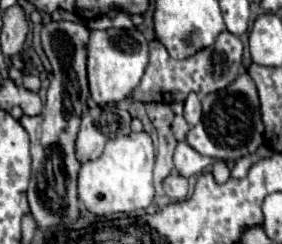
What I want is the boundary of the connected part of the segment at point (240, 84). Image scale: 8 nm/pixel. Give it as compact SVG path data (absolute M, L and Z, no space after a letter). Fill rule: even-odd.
M244 72L224 90L206 94L202 98L202 120L194 128L190 128L190 132L186 134L186 142L202 156L210 156L216 160L238 160L240 156L254 152L262 144L262 136L264 122L260 114L258 92L250 74Z

